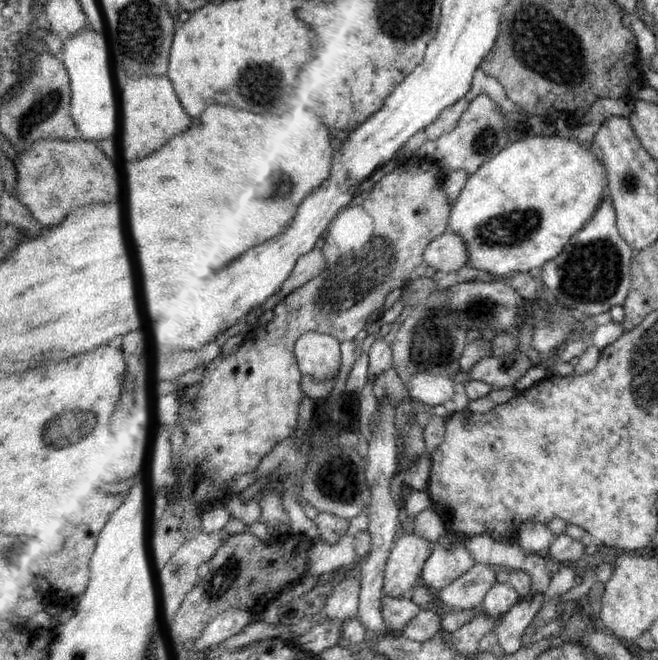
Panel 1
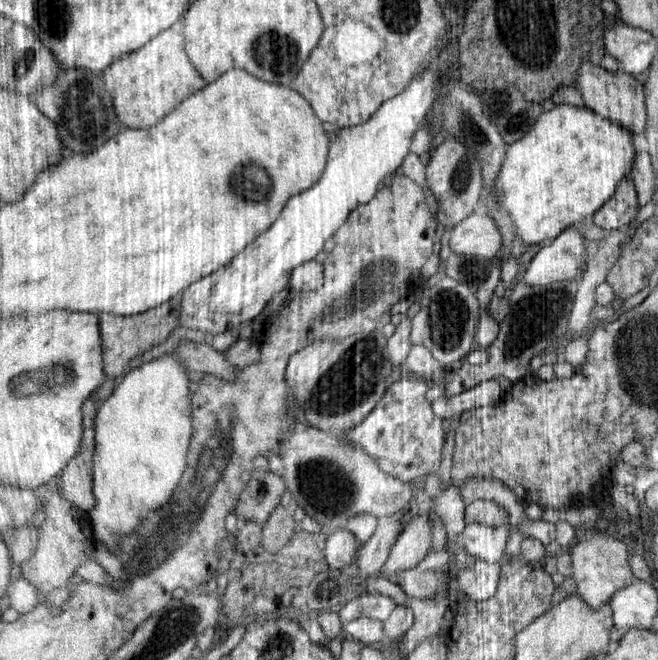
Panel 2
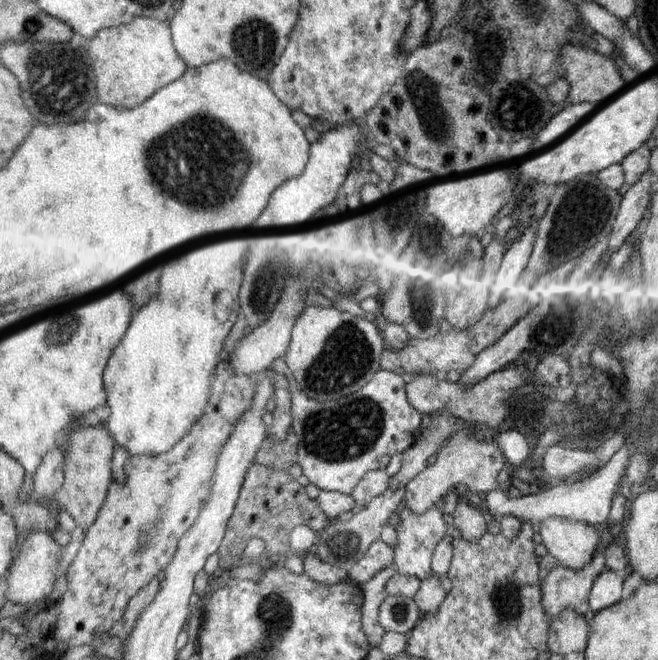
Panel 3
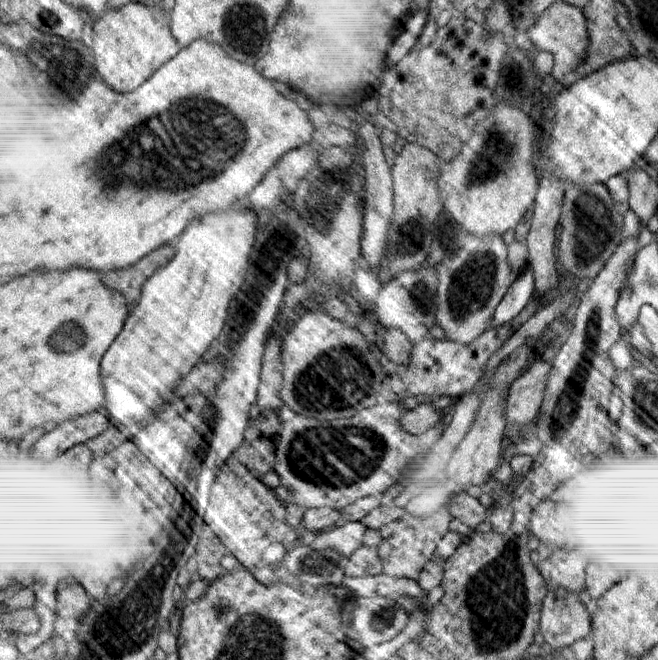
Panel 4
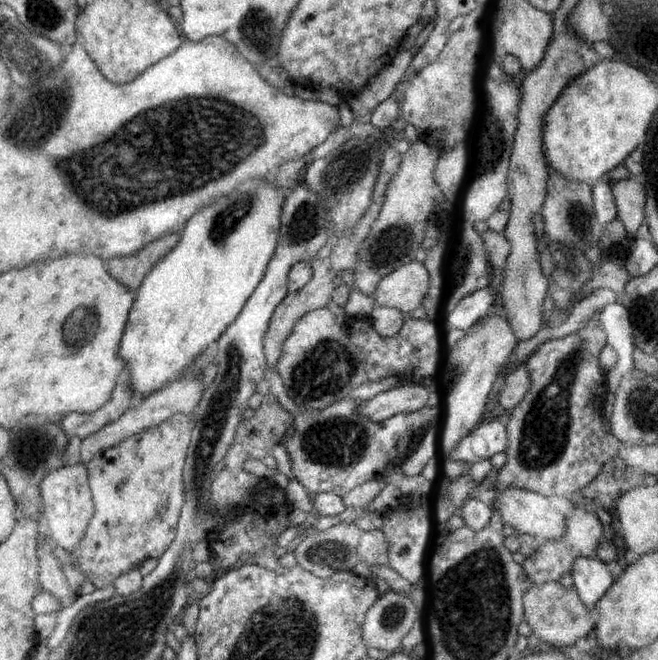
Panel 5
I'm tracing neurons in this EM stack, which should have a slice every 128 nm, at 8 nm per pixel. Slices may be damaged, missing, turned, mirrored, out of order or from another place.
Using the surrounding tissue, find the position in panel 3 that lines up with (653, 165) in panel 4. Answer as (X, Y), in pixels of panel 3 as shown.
(647, 152)

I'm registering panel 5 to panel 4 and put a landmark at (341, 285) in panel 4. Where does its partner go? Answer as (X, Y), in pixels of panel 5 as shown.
(342, 281)

